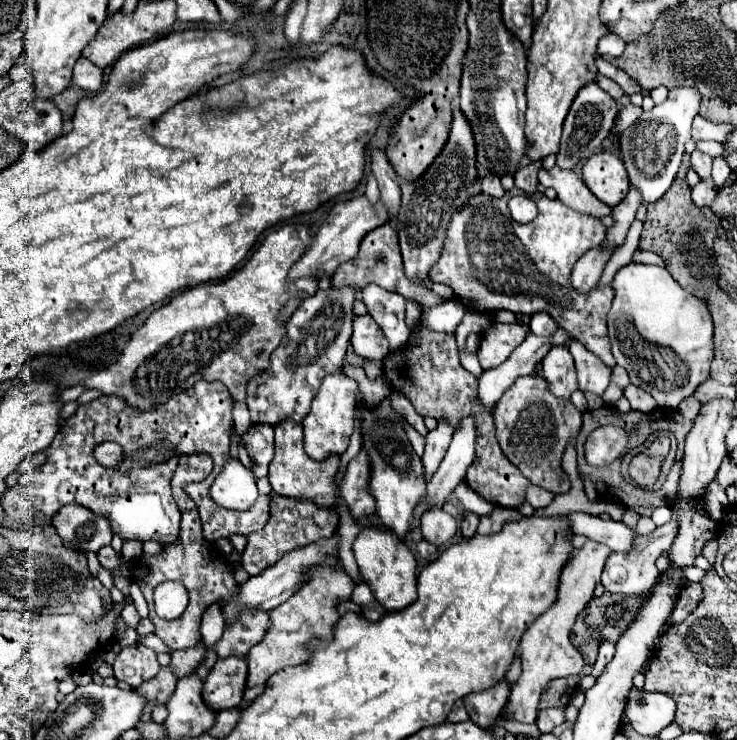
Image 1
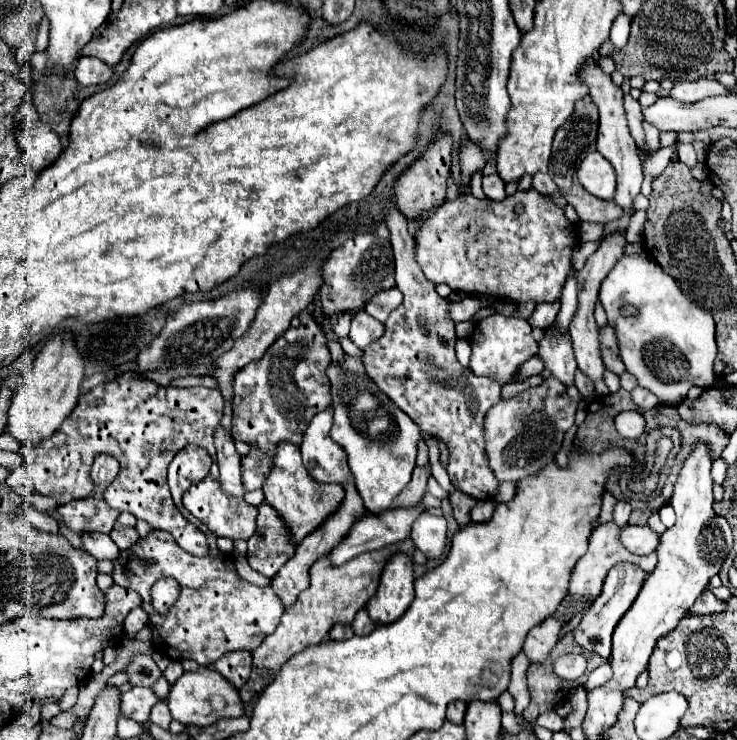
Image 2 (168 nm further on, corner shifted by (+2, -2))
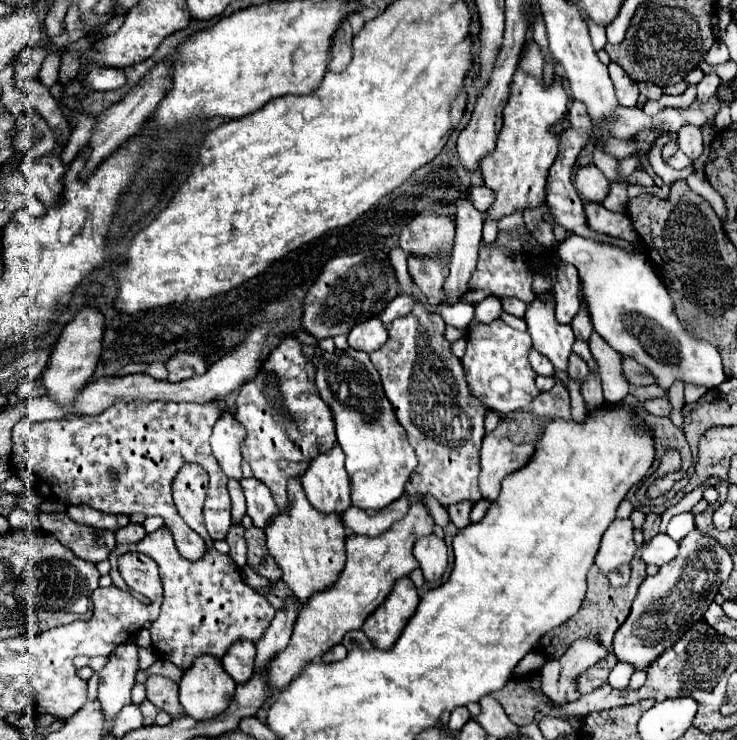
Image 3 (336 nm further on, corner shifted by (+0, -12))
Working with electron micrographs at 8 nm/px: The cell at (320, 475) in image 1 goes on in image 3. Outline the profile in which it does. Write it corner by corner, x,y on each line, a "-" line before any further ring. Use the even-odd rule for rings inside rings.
291,480
287,490
287,510
279,512
277,518
265,528
267,548
281,570
281,580
301,600
301,604
305,604
309,596
327,590
337,582
345,564
345,528
339,514
321,516
321,512
309,508
309,500
303,496
299,480

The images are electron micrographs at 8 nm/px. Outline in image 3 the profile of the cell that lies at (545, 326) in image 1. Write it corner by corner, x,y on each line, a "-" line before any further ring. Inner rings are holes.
561,262
557,266
557,280
555,280
555,302
557,302
557,320
561,324
571,324
573,316
581,308
579,298
579,276
573,264

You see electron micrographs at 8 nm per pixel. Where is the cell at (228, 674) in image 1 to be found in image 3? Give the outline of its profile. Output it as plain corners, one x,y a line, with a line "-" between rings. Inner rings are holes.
237,640
221,658
223,668
237,684
243,684
253,676
253,662
255,662
255,644
251,640

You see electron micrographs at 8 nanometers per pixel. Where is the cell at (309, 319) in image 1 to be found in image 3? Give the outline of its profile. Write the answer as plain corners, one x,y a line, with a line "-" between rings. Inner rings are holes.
287,336
269,354
259,376
243,384
237,396
235,416
247,430
241,454
251,464
253,476
271,490
279,512
287,508
287,482
301,478
315,456
331,450
337,442
333,412
315,388
315,366
301,354
301,346

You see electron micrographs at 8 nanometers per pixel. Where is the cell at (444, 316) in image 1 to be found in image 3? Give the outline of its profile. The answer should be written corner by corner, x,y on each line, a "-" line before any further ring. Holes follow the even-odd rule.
495,296
485,298
483,302
479,302
479,304
475,306
475,316
473,316
473,320
485,322
485,324
493,322
493,320
499,318
501,312
503,312
503,308
501,308
499,304
501,304
501,302
499,302
499,298
495,298

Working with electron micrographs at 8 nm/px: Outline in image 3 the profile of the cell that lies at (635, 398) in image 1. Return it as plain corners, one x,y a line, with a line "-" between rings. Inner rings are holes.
647,400
645,402
645,410
649,412
649,414
653,414
653,416
667,416
669,418
669,414
671,414
671,402
669,400

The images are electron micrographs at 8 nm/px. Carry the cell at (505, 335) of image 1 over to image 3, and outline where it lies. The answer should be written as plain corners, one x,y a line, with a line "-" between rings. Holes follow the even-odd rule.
501,318
493,320
491,324
479,324
473,320
467,328
467,350
461,358
461,364
469,390
487,410
497,412
501,418
527,406
535,396
539,396
539,390
535,386
537,374
529,364
529,350
529,332
519,332
507,326

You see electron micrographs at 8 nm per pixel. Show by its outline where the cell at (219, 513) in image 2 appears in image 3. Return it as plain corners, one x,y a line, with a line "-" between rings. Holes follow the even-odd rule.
151,402
151,404
113,404
99,416
71,416
67,420
51,420
51,422
31,422
21,420
13,428
13,452
11,452
11,468
13,474
19,476
17,470
23,470
23,462
29,470
33,470
39,480
43,482
39,486
39,492
47,498
65,498
69,504
89,504
101,512
109,514
133,514
133,512
145,512
147,516
157,514
165,518
165,526
173,532
177,550
183,558
195,562
205,553
203,539
187,528
183,518
179,516
173,496
171,496
171,484
179,468
187,462
201,464
205,472
209,474
209,498
205,500
205,526
213,540
225,540
233,520
231,520
231,498
227,492
227,476
223,474
221,466
217,464
211,446
209,436
215,420
219,418
221,408
213,402
207,404
191,404
191,402
-
111,470
119,474
119,480
111,480

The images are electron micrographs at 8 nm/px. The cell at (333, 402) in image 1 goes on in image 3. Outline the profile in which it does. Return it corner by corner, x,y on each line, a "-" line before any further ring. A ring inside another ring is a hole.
337,444
331,452
317,456
301,480
307,500
323,514
341,514
351,506
351,490
343,458
343,450

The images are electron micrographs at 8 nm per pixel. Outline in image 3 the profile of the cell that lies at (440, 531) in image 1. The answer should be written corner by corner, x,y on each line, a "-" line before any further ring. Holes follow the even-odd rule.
435,534
419,538
413,546
413,556
417,558
427,582
439,580
447,570
447,546

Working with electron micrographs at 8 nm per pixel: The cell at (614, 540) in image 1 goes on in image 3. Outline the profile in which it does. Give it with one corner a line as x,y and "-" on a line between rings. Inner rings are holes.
657,534
643,550
643,562
645,564
655,564
655,566
663,566
667,562
671,562
673,558
677,558
679,554
679,542
675,542
673,538
669,538
667,534

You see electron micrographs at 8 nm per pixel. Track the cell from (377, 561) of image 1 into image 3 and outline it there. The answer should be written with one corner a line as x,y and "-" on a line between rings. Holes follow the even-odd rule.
405,576
395,582
387,600
365,620
361,630
375,648
389,650
401,636
409,618
415,614
417,604
417,588

